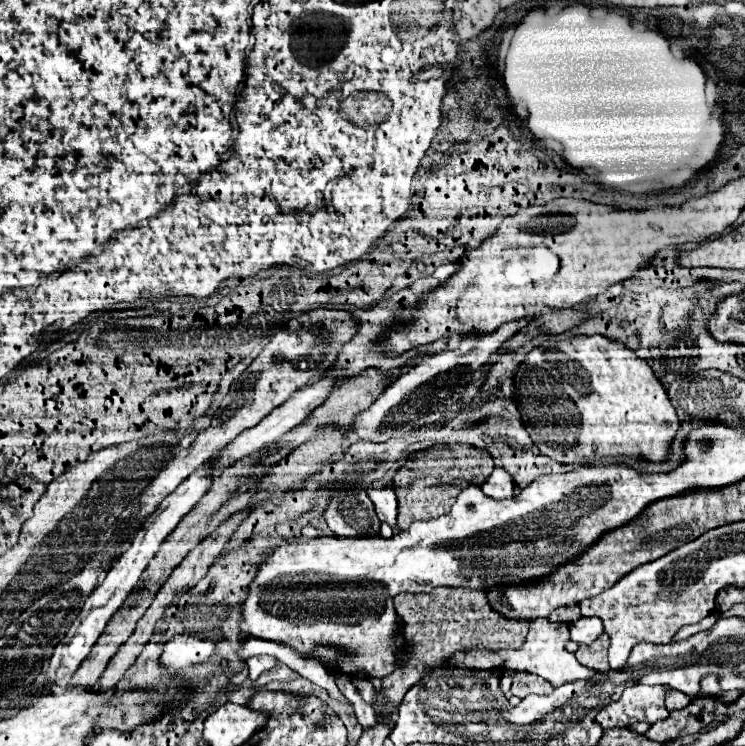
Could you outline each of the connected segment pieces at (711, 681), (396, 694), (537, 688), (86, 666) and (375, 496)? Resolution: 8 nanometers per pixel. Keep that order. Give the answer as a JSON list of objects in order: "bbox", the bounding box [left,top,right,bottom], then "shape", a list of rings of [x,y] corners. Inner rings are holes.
[{"bbox":[692,674,722,700],"shape":[[[710,674],[702,680],[702,688],[700,688],[700,694],[694,696],[692,700],[698,700],[698,698],[718,698],[722,694],[722,688],[718,684],[718,676],[716,674]]]},{"bbox":[380,588,528,720],"shape":[[[434,588],[432,592],[422,592],[422,594],[398,594],[394,598],[394,606],[398,616],[404,620],[404,632],[406,632],[406,640],[408,640],[408,662],[404,662],[404,668],[394,670],[390,676],[386,676],[382,680],[382,688],[380,692],[384,696],[388,696],[388,706],[386,710],[390,712],[390,720],[392,720],[392,712],[396,710],[396,706],[400,706],[404,694],[418,682],[422,680],[422,676],[434,668],[442,668],[442,660],[450,658],[456,650],[460,648],[468,648],[468,646],[488,646],[488,648],[518,648],[520,642],[524,640],[524,634],[528,630],[528,622],[526,620],[508,620],[506,616],[500,616],[494,608],[490,608],[484,592],[474,592],[470,588]]]},{"bbox":[506,672,554,696],"shape":[[[506,672],[508,676],[514,678],[514,684],[512,684],[512,694],[518,696],[518,694],[537,694],[548,695],[554,687],[542,678],[536,678],[534,674],[526,674],[526,672]]]},{"bbox":[68,652,108,688],"shape":[[[96,652],[88,654],[88,660],[84,660],[84,664],[80,664],[80,668],[76,670],[76,674],[72,674],[68,678],[68,684],[70,686],[92,688],[100,680],[106,664],[108,664],[108,660],[106,658],[100,658]]]},{"bbox":[368,488,398,530],"shape":[[[368,488],[368,496],[374,502],[376,514],[382,522],[390,524],[392,530],[398,530],[396,516],[398,516],[398,502],[392,488]]]}]

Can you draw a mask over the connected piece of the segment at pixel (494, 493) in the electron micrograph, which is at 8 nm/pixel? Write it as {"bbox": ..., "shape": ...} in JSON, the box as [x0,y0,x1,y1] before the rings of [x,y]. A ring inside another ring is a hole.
{"bbox":[482,468,516,500],"shape":[[[494,468],[490,478],[482,484],[482,492],[494,500],[506,500],[514,496],[516,488],[510,474],[504,468]]]}

